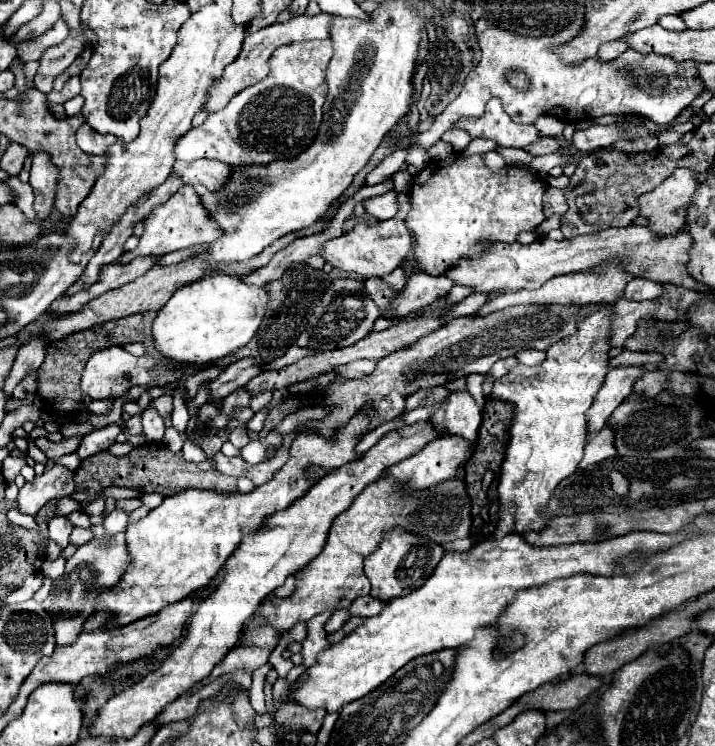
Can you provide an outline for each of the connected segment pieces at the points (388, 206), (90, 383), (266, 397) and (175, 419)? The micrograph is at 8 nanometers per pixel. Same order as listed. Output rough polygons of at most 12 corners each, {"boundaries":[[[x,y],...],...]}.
{"boundaries":[[[396,194],[366,200],[366,212],[380,220],[398,214]],[[124,348],[94,352],[82,374],[92,400],[120,398],[174,366]],[[266,389],[251,398],[254,414],[269,404],[274,389]],[[178,388],[173,395],[172,426],[184,434],[190,416]]]}

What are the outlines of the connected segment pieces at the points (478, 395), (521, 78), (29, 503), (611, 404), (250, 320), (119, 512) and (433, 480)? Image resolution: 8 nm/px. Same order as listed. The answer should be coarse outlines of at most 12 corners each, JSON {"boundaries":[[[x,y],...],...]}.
{"boundaries":[[[486,374],[466,376],[468,392],[474,396],[478,406],[484,402],[482,382]],[[520,72],[506,74],[506,82],[516,90],[528,90],[530,80]],[[48,464],[26,482],[18,510],[34,516],[46,502],[76,490],[74,472]],[[610,368],[586,412],[588,436],[632,394],[644,368]],[[210,276],[174,292],[152,344],[208,364],[252,340],[266,288]],[[116,508],[104,520],[106,534],[126,530],[128,512]],[[456,434],[390,466],[414,490],[452,478],[472,454]]]}

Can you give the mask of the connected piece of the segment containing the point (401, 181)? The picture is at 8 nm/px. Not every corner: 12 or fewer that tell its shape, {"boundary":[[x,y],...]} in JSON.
{"boundary":[[396,172],[394,192],[404,192],[410,188],[412,176],[408,172]]}

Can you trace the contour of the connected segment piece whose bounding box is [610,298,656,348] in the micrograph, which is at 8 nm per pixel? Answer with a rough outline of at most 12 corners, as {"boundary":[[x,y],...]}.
{"boundary":[[620,300],[612,312],[610,346],[620,348],[656,302]]}

